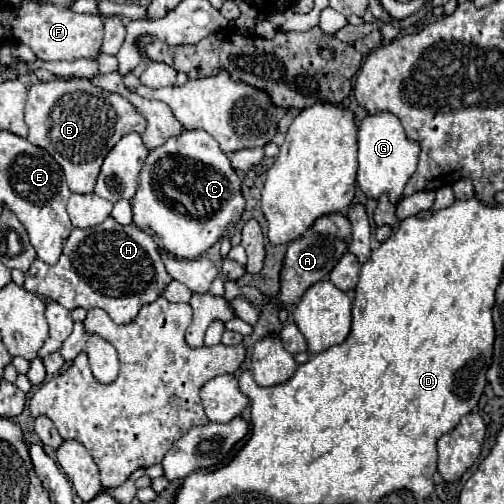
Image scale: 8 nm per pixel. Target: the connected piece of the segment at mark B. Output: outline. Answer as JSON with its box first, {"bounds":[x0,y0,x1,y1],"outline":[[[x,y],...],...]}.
{"bounds":[26,79,146,195],"outline":[[[72,79],[32,85],[26,99],[26,125],[30,129],[28,141],[46,149],[58,161],[70,191],[86,195],[94,191],[100,165],[108,151],[126,133],[142,133],[146,121],[128,99],[94,87],[90,79]]]}

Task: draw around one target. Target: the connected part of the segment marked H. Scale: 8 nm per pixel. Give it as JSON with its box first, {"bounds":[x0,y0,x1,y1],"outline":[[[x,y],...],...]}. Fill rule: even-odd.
{"bounds":[24,217,172,325],"outline":[[[108,217],[104,223],[100,223],[96,227],[72,229],[72,233],[68,235],[68,239],[64,243],[60,261],[56,265],[46,265],[44,261],[36,259],[32,263],[32,267],[26,271],[24,289],[44,297],[46,301],[56,301],[70,311],[76,307],[84,307],[84,309],[100,307],[110,315],[110,319],[114,323],[126,325],[126,323],[134,323],[142,305],[154,303],[154,299],[158,299],[158,295],[164,293],[164,289],[168,287],[170,281],[172,281],[172,277],[164,269],[164,263],[158,255],[156,241],[136,225],[120,225],[112,217]]]}

